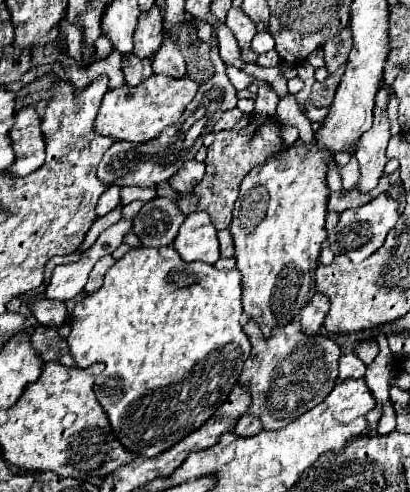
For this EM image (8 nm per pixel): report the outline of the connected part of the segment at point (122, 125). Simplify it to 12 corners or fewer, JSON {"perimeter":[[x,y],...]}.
{"perimeter":[[190,76],[108,90],[96,134],[148,142],[196,96]]}

